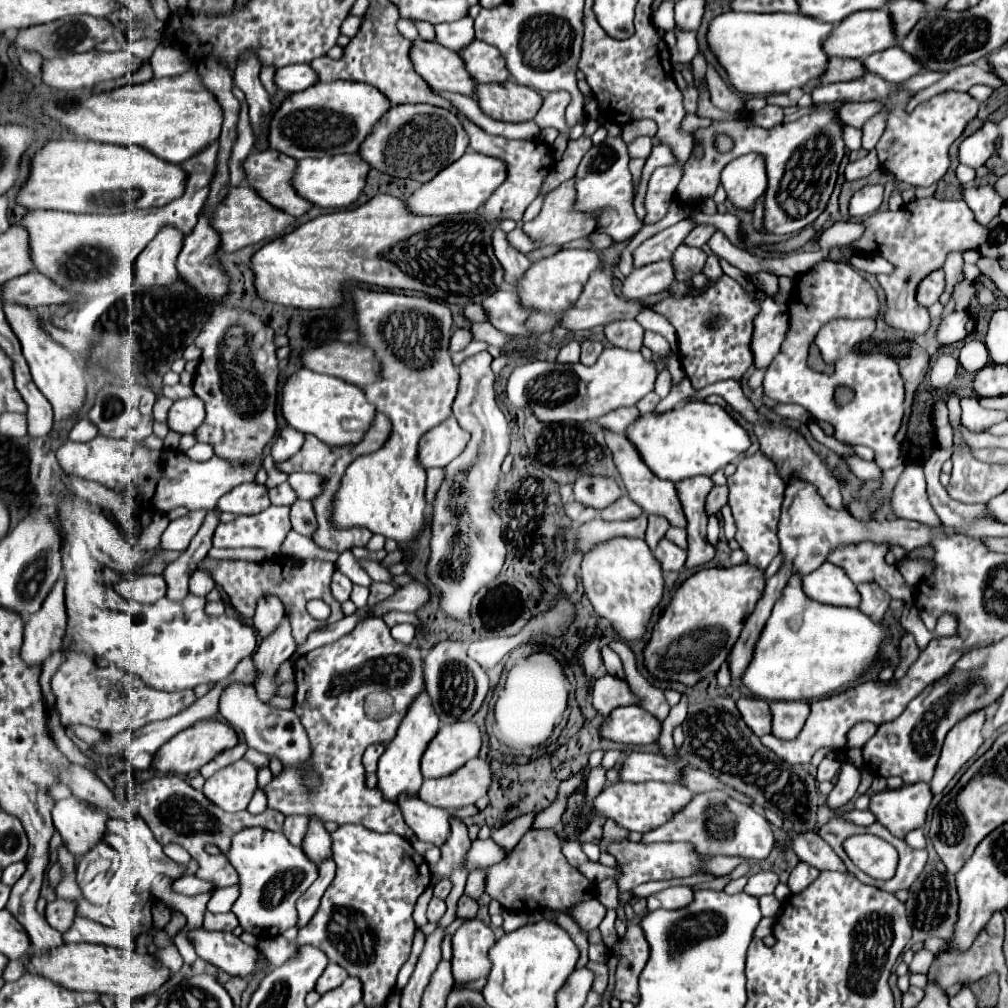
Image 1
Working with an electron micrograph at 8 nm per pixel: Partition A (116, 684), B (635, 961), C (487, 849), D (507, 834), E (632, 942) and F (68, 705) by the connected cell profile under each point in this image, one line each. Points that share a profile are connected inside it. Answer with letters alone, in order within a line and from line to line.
A F
B E
C
D

